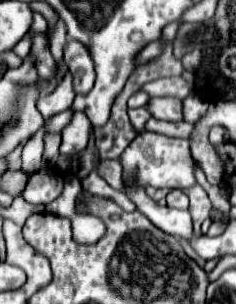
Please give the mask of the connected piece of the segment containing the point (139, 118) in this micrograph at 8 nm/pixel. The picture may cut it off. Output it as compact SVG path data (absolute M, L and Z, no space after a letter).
M143 106L143 108L137 108L137 110L129 110L129 118L131 118L131 124L137 130L143 130L143 126L151 118L151 114L149 114L149 108Z

